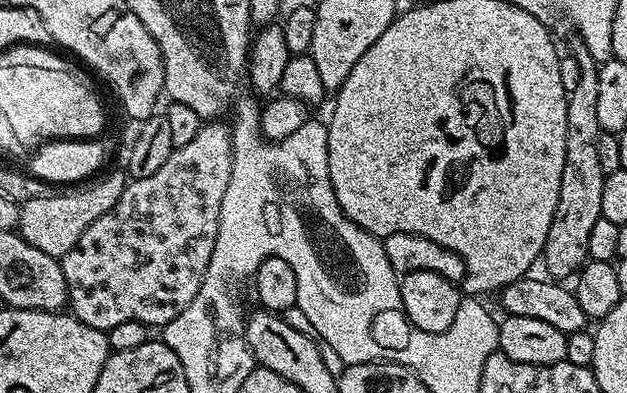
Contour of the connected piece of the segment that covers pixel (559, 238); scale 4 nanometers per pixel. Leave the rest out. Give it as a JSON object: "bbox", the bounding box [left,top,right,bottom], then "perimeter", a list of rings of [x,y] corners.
{"bbox":[541,42,603,280],"perimeter":[[[572,42],[569,53],[577,61],[577,69],[581,69],[581,78],[577,86],[567,93],[567,116],[565,117],[565,169],[561,169],[561,193],[557,197],[557,209],[553,213],[553,225],[549,225],[549,237],[543,246],[541,256],[542,266],[547,266],[546,274],[552,280],[566,280],[566,275],[574,276],[584,263],[588,262],[589,233],[593,225],[601,217],[601,189],[603,188],[603,170],[597,158],[597,141],[600,137],[599,122],[597,121],[597,73],[599,64],[585,49],[581,42]]]}

